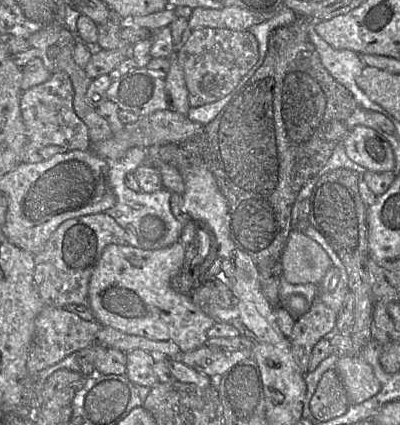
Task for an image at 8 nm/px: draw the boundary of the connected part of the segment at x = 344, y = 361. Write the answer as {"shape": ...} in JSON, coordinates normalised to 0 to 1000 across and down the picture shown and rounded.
{"shape":[[[900,835],[853,840],[838,854],[835,868],[865,915],[875,951],[900,951],[953,918],[933,866]]]}

